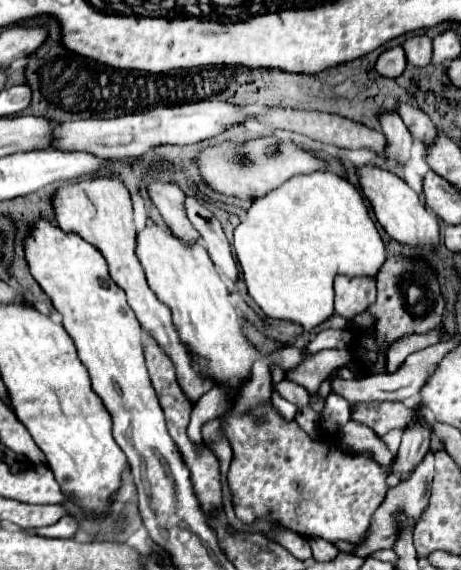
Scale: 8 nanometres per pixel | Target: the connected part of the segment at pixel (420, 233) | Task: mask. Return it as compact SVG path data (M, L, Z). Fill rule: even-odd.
M358 166L356 168L358 174L358 182L362 188L362 194L370 200L372 210L376 214L376 220L380 222L380 226L398 242L402 244L430 244L436 246L438 244L438 222L436 216L432 212L428 212L428 208L420 202L418 194L396 174L376 168L376 166Z

